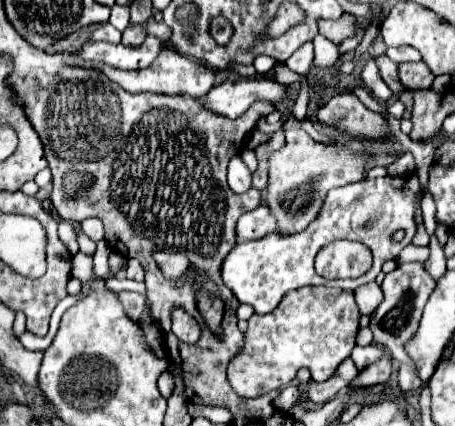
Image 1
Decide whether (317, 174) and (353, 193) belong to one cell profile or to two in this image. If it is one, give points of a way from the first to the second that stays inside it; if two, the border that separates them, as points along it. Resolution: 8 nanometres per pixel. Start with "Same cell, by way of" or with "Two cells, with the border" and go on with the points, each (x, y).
Two cells, with the border (277, 231), (290, 235), (305, 230), (310, 225), (310, 222), (313, 222), (318, 217), (322, 202), (331, 189), (359, 182), (365, 177)

